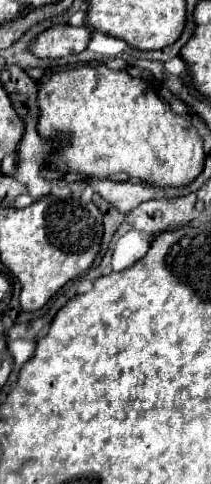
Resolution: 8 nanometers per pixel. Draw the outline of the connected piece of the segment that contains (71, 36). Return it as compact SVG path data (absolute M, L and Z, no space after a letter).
M55 25L39 33L31 45L29 51L35 57L67 57L71 53L79 53L87 47L91 33L87 27L73 27L73 25Z

